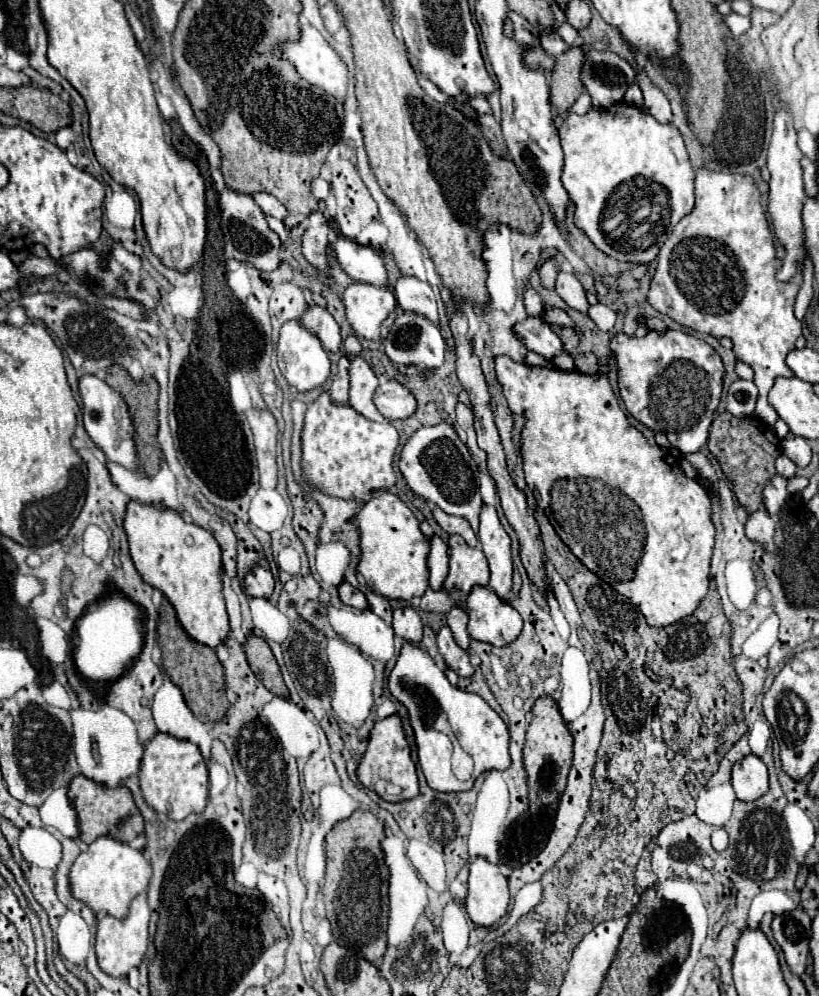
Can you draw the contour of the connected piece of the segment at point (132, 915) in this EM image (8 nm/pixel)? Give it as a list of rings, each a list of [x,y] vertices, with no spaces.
[[[147,895],[135,897],[135,901],[129,907],[127,919],[119,921],[115,917],[101,915],[97,923],[97,937],[95,937],[95,953],[97,953],[97,963],[103,973],[111,977],[127,977],[127,973],[133,967],[139,967],[141,959],[147,953],[149,945],[149,907],[147,907]]]

